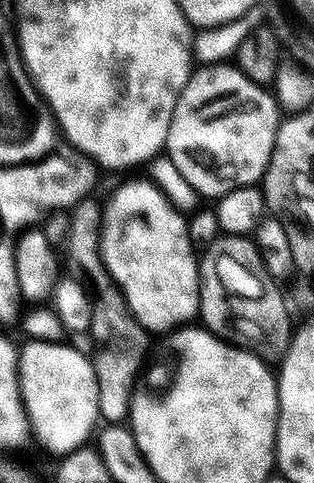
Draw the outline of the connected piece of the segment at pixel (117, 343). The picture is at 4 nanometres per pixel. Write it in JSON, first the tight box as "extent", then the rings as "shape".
{"extent":[63,199,151,423],"shape":[[[93,199],[79,201],[72,209],[68,210],[69,226],[63,242],[63,250],[65,249],[65,257],[69,260],[70,267],[74,269],[72,272],[74,274],[81,273],[77,275],[79,275],[89,294],[89,328],[87,337],[93,340],[91,360],[93,362],[93,370],[95,371],[95,379],[97,380],[97,390],[99,391],[100,420],[105,423],[121,423],[129,416],[129,405],[133,402],[133,386],[137,384],[143,372],[143,366],[146,364],[147,354],[151,349],[151,344],[149,345],[151,337],[147,330],[133,318],[133,312],[129,310],[124,293],[111,280],[108,271],[105,270],[105,264],[101,262],[102,212],[102,206],[100,204],[96,205]]]}

